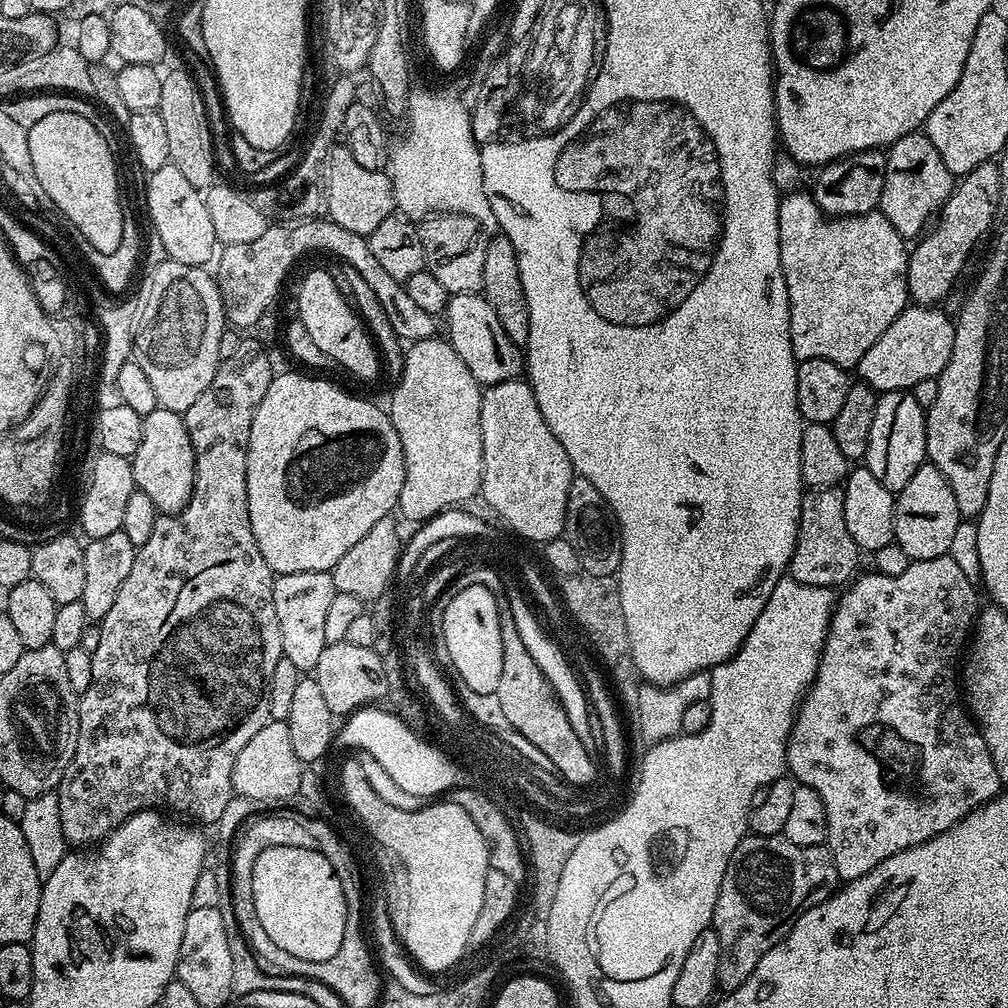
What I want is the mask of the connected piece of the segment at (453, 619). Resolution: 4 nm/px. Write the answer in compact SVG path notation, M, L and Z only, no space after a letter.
M484 582L460 587L450 606L446 607L441 626L446 650L450 650L450 662L454 662L454 670L462 674L462 682L466 682L474 694L496 694L502 674L502 634L498 627L498 606L494 606L491 587Z

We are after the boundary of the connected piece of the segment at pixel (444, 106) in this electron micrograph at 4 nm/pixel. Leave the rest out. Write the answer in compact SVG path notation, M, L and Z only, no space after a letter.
M413 91L408 98L408 133L400 145L390 152L390 175L397 209L403 215L419 222L426 216L438 212L457 212L466 214L480 223L485 232L497 231L494 210L490 210L490 202L486 198L484 179L482 178L481 145L477 144L472 133L472 113L467 103L455 100L444 92Z

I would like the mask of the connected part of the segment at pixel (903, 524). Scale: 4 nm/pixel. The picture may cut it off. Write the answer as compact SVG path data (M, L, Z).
M927 462L921 464L918 470L914 470L914 478L910 478L910 482L906 482L902 491L895 493L894 499L896 502L894 526L892 527L894 540L895 543L902 546L902 550L906 550L909 561L929 560L951 553L954 530L958 530L962 517L958 510L958 502L954 502L954 490L950 490L950 482L946 482L942 470L938 470Z

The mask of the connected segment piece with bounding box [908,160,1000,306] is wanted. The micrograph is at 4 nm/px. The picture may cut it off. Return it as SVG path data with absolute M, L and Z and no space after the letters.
M991 160L982 162L982 166L974 166L974 170L955 181L948 201L938 213L936 229L934 224L931 231L919 241L921 244L911 249L908 257L908 294L915 303L936 306L941 303L939 300L944 300L951 294L972 251L979 246L980 239L988 231L993 231L997 223L996 216L1000 212L998 189L998 163Z

